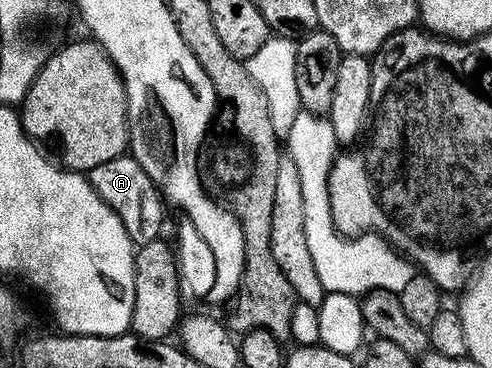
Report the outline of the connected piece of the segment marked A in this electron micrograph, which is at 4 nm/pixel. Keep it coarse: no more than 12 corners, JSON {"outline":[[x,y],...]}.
{"outline":[[133,156],[87,176],[134,246],[162,236],[161,190]]}

